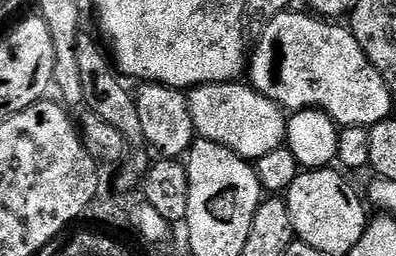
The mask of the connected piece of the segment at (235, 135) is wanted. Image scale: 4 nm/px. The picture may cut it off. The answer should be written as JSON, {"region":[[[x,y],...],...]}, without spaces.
{"region":[[[245,82],[201,84],[188,93],[191,122],[202,140],[210,140],[231,150],[244,160],[256,162],[286,147],[286,113],[271,98],[259,94]]]}

